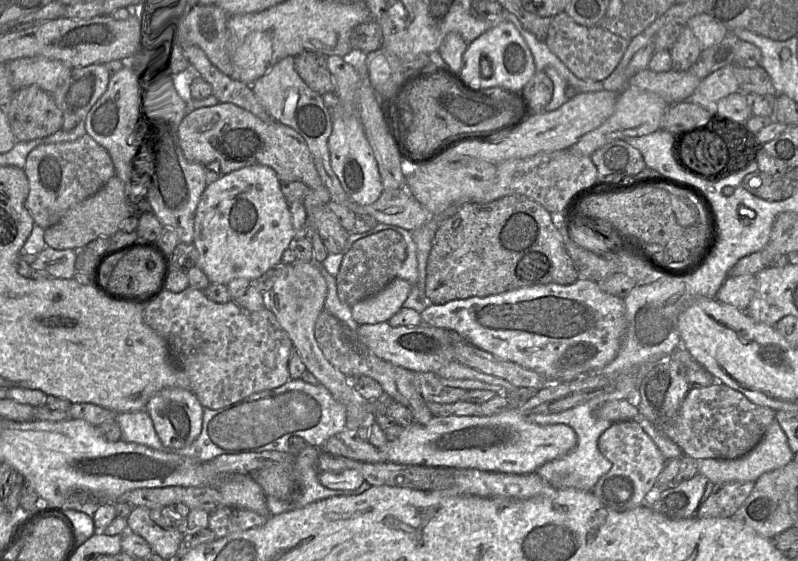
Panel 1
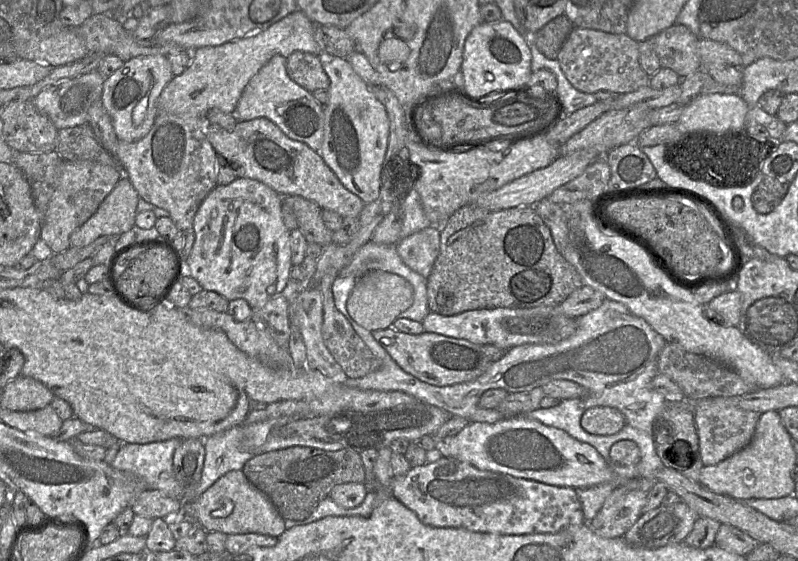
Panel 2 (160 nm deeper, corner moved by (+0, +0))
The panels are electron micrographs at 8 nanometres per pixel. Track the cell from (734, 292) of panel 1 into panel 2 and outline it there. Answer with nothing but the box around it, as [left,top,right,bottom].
[705,289,742,327]

